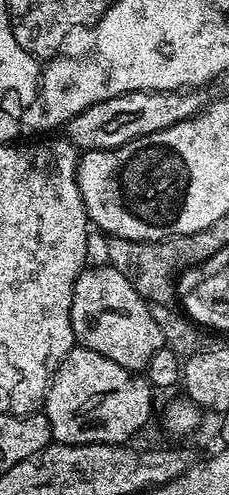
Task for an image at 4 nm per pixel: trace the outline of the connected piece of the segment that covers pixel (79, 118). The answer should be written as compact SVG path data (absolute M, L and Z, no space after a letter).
M200 90L127 92L121 96L106 98L89 108L81 108L78 114L74 114L74 118L63 125L62 132L81 153L110 150L196 115L206 103L206 97L202 93Z

